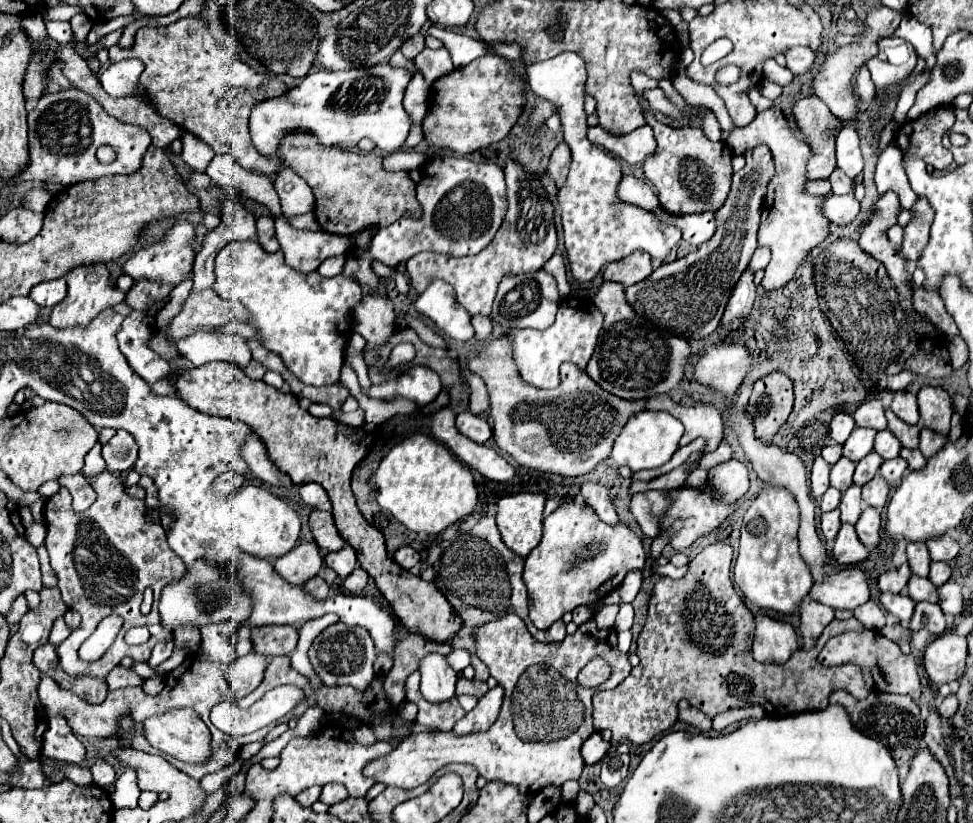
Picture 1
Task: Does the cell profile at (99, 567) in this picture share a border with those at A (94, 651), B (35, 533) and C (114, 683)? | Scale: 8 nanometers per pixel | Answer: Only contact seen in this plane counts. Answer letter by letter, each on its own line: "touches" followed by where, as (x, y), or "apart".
A: touches (93, 632)
B: touches (47, 532)
C: touches (109, 671)

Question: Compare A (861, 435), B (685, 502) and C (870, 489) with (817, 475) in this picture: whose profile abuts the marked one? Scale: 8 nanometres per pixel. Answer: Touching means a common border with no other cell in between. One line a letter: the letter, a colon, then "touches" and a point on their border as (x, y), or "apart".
A: apart
B: apart
C: apart

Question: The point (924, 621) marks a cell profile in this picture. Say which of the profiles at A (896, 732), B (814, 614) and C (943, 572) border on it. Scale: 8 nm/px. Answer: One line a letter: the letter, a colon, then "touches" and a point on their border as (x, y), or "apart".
A: apart
B: apart
C: apart

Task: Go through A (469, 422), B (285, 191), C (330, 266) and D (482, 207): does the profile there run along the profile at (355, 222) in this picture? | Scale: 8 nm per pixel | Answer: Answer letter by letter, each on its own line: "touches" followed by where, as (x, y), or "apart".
A: apart
B: touches (303, 180)
C: apart
D: touches (405, 213)

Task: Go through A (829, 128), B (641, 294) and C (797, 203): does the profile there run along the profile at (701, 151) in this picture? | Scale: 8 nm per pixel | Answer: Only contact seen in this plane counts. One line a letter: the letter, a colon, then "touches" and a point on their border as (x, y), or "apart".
A: apart
B: touches (728, 194)
C: touches (730, 147)

